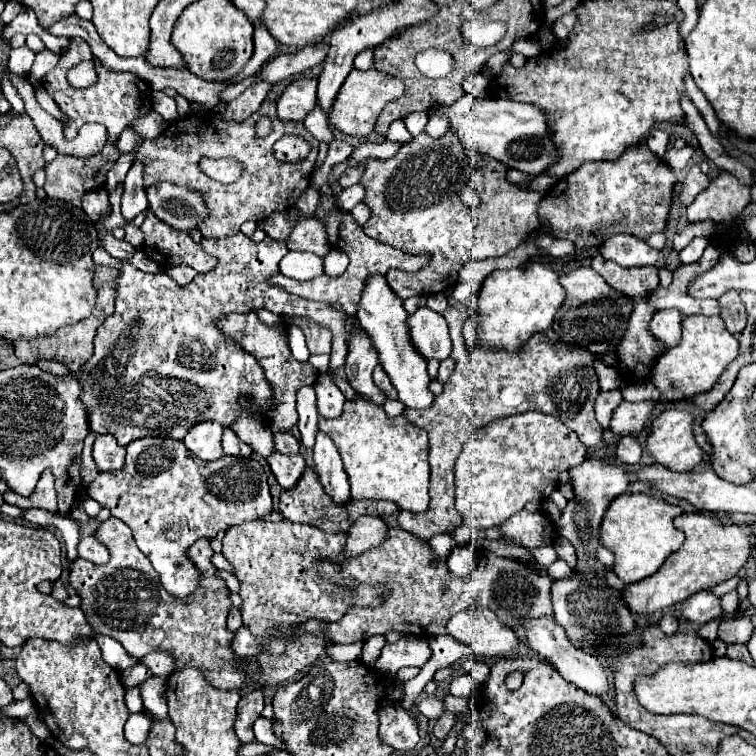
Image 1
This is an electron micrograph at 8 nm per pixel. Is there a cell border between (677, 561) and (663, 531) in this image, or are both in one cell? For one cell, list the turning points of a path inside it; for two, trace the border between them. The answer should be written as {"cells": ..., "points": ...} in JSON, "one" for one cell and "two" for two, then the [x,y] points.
{"cells":"two","points":[[643,580],[657,572],[666,561],[666,558],[672,552],[681,548],[685,540],[685,534],[673,525],[673,521],[676,516],[685,512]]}

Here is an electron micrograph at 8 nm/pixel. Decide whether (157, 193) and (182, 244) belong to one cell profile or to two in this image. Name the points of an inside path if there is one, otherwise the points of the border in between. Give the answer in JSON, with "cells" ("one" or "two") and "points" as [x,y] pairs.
{"cells":"two","points":[[148,211],[153,212],[160,220],[162,220],[163,223],[169,224],[172,228],[177,228],[178,230],[188,232]]}

